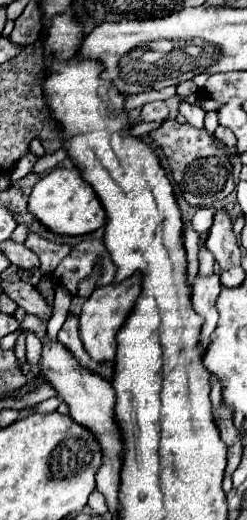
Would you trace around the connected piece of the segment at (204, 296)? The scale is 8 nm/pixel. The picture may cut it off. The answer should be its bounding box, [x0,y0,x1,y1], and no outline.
[192,273,222,347]

